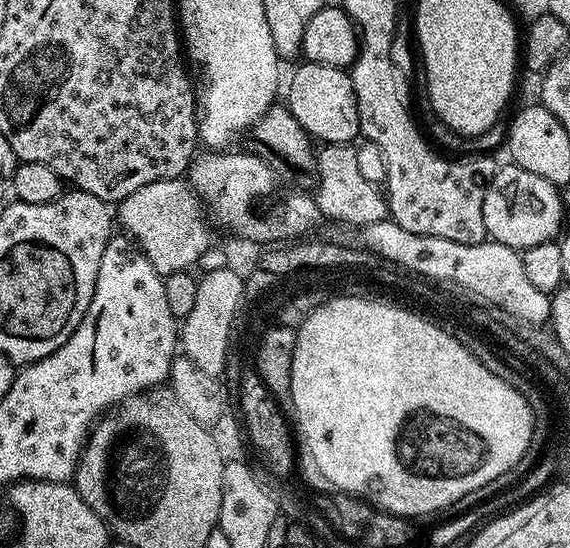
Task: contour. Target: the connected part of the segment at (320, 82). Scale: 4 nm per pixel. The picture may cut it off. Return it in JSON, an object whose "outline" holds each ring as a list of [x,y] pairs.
{"outline":[[[303,61],[300,64],[300,67],[292,73],[291,80],[288,83],[286,80],[285,83],[285,95],[287,91],[285,105],[291,110],[293,117],[297,117],[297,125],[301,125],[301,129],[305,129],[312,140],[323,145],[328,143],[354,144],[356,142],[354,139],[358,140],[360,134],[359,118],[357,117],[357,93],[353,93],[353,81],[350,74],[344,68],[333,65],[321,65],[310,61]]]}

